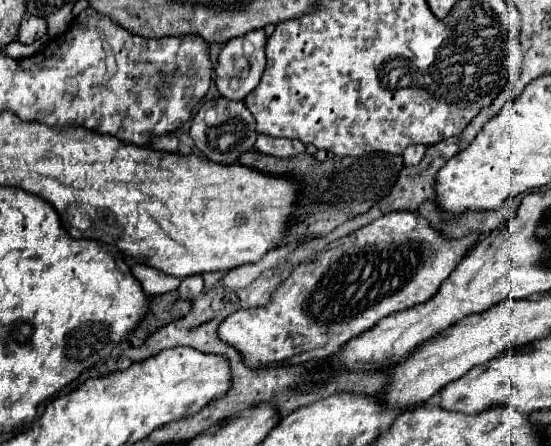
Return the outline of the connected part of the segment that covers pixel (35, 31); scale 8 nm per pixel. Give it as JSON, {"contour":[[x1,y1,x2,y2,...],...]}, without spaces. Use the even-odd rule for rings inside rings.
{"contour":[[25,17,21,27,19,27,19,37,17,41,23,45,35,43,39,37,47,33,47,23,43,23,41,17]]}

